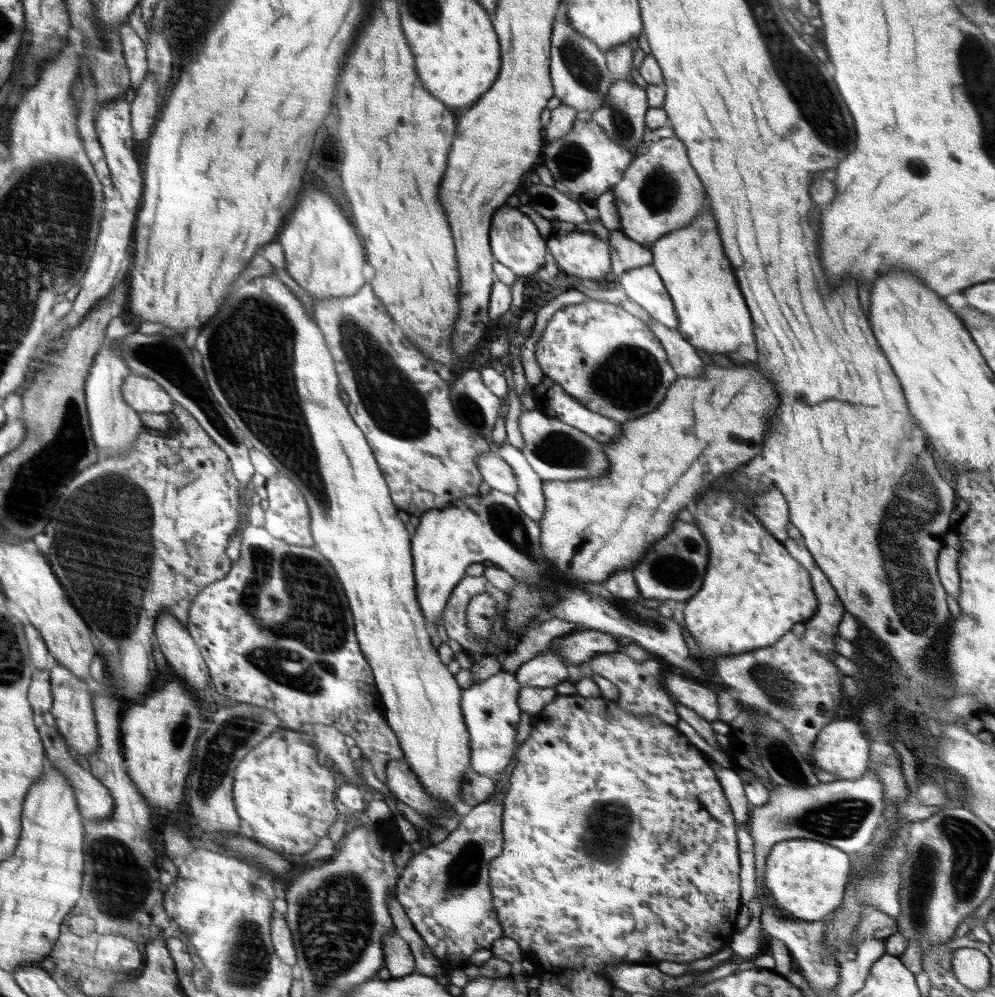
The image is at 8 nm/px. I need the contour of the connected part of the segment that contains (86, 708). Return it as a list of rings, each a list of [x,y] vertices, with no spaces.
[[[57,664],[49,670],[50,682],[52,687],[53,703],[49,710],[49,718],[54,726],[69,741],[70,748],[80,756],[88,757],[89,754],[97,751],[99,747],[99,730],[96,730],[96,721],[94,720],[93,702],[88,693],[86,681],[74,676],[68,668]]]

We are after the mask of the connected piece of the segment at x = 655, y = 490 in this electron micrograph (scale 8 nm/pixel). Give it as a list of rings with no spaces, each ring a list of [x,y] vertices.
[[[750,362],[752,366],[746,364],[736,364],[730,368],[720,368],[720,366],[706,366],[702,378],[678,378],[670,383],[666,396],[660,406],[652,412],[647,412],[644,416],[636,418],[636,420],[621,423],[621,435],[611,443],[603,445],[603,453],[606,454],[610,463],[610,470],[606,476],[602,478],[586,478],[562,481],[545,481],[543,483],[543,495],[545,496],[545,511],[539,520],[540,529],[540,547],[542,554],[551,562],[553,571],[551,576],[555,578],[563,578],[565,582],[604,582],[611,574],[614,574],[621,568],[634,567],[635,564],[649,551],[649,548],[656,544],[661,538],[665,538],[668,532],[673,529],[673,524],[677,520],[677,514],[698,494],[702,492],[708,484],[712,484],[718,476],[722,476],[724,472],[735,470],[740,465],[747,464],[754,457],[761,454],[763,449],[763,440],[765,434],[770,432],[770,416],[774,416],[778,412],[778,396],[776,390],[772,386],[770,380],[766,380],[758,370],[756,362]]]

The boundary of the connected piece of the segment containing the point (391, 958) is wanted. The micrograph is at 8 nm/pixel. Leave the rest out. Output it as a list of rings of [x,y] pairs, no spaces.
[[[396,933],[384,935],[382,951],[384,951],[385,967],[391,976],[406,976],[415,970],[415,959],[410,954],[407,942]]]

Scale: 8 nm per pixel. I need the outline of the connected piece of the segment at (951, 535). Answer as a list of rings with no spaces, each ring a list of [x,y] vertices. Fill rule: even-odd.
[[[954,528],[947,532],[937,558],[937,571],[944,590],[958,598],[960,592],[958,557],[961,553],[961,544]]]

